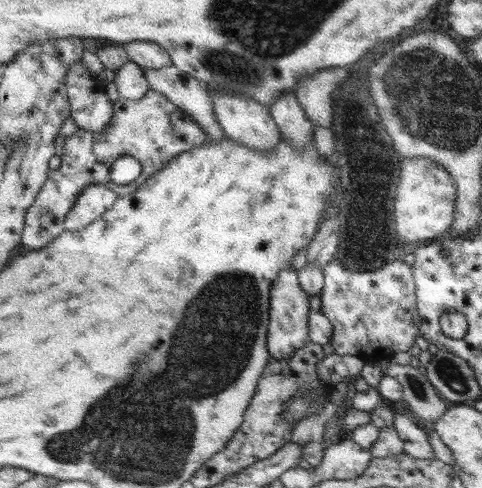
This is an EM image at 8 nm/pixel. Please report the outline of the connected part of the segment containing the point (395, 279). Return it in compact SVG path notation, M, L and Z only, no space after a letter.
M336 258L325 267L325 287L320 293L321 310L331 320L334 336L330 345L334 353L339 355L357 355L367 363L378 362L381 359L392 359L396 353L411 351L417 337L420 336L422 317L419 315L418 288L415 281L413 265L403 261L393 261L379 271L355 273L345 269Z

